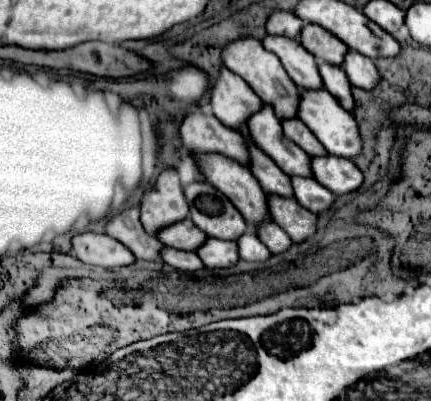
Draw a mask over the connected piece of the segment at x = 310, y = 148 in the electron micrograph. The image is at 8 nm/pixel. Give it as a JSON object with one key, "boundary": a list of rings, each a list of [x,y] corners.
{"boundary":[[[288,120],[282,124],[284,126],[284,136],[298,144],[306,154],[310,156],[326,156],[326,148],[318,142],[318,138],[306,128],[302,120]]]}

